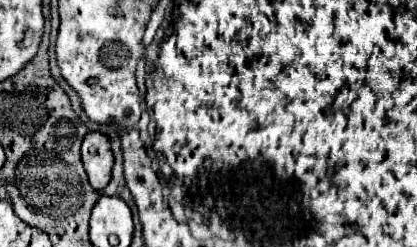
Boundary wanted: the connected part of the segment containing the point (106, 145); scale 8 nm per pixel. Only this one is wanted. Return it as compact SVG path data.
M88 131L82 143L82 163L94 189L104 189L112 179L114 155L110 139L102 131Z

